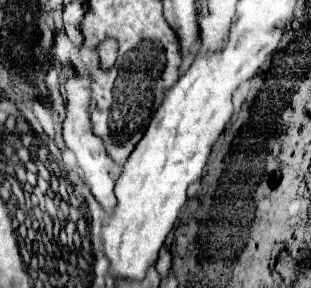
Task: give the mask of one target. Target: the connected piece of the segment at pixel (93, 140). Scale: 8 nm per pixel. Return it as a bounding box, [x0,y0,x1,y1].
[63,76,121,212]

